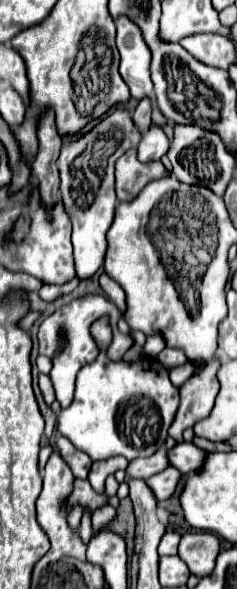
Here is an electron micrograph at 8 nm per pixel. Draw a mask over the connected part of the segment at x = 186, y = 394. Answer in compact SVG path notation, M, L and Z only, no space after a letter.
M209 361L205 369L191 375L181 385L181 405L175 415L175 421L169 427L169 435L177 443L183 441L183 429L193 427L197 421L205 419L211 413L215 395L219 391L217 369L219 369L219 361Z

